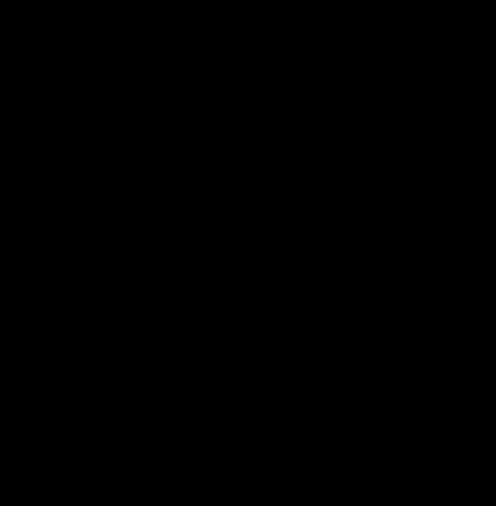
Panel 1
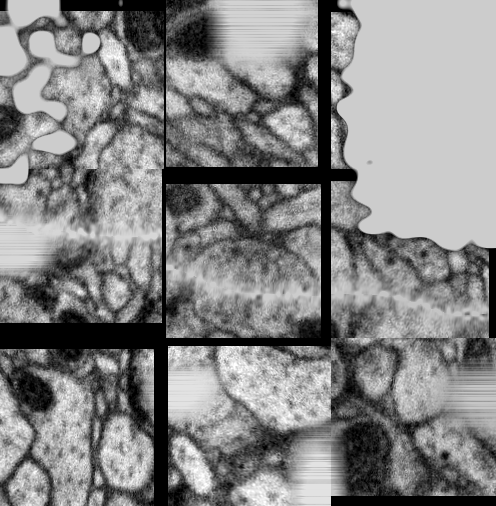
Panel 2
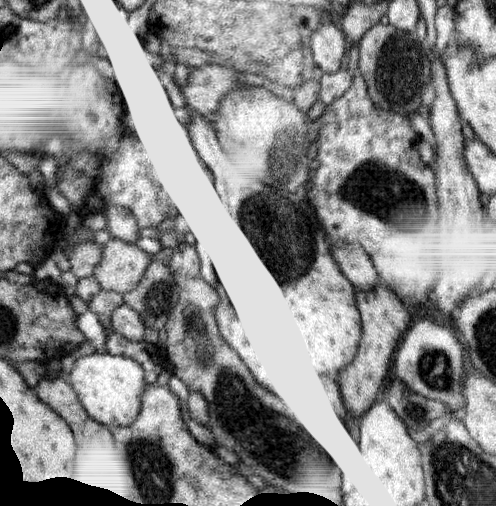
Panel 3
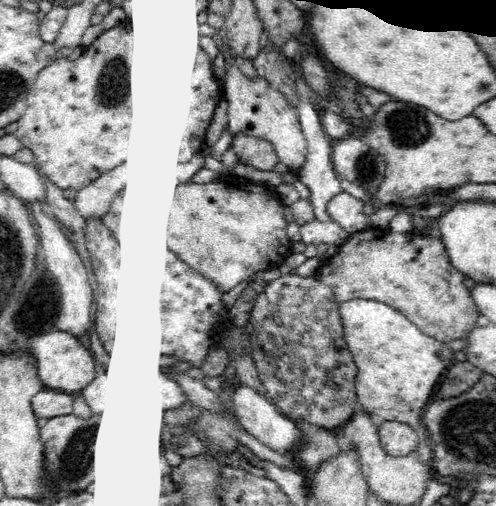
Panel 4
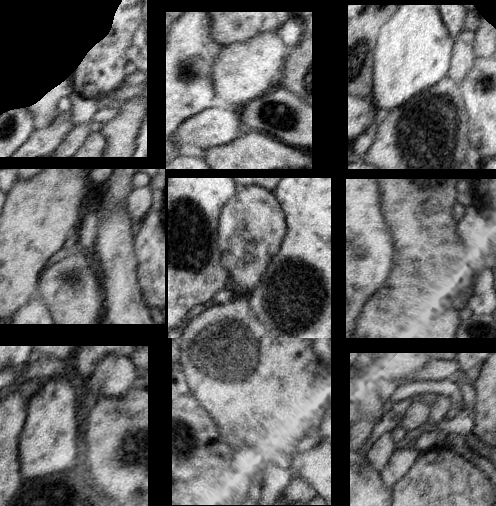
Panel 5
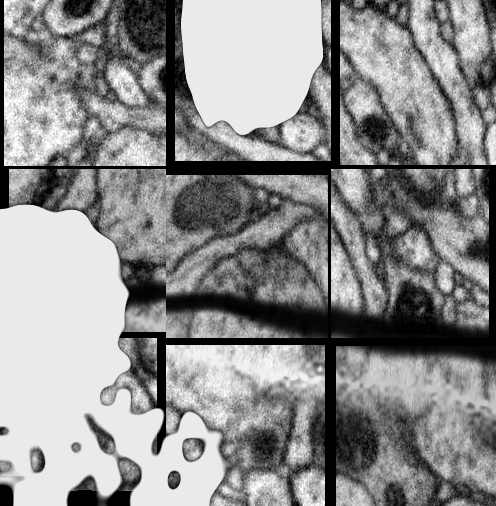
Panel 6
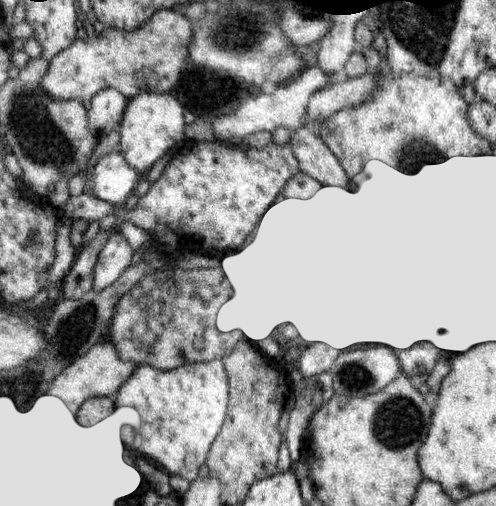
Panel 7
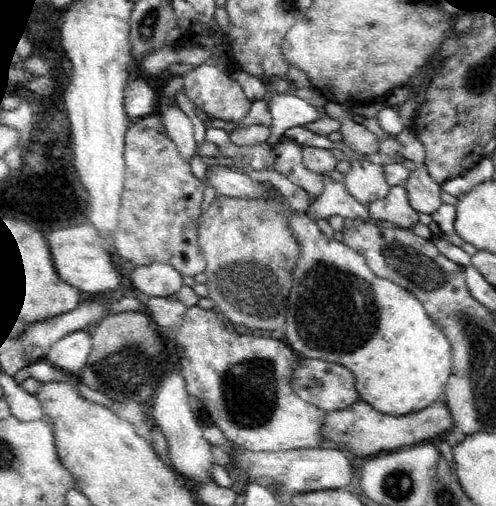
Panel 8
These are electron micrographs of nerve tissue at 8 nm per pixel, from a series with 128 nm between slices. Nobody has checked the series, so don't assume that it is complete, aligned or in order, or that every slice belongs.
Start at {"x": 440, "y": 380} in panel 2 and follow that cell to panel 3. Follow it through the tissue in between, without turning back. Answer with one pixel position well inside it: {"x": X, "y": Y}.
{"x": 487, "y": 406}

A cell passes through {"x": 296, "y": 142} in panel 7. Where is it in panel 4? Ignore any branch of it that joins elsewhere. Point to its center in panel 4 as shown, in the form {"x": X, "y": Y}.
{"x": 92, "y": 203}

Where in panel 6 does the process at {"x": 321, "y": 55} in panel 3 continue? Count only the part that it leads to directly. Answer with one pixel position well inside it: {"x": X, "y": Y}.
{"x": 300, "y": 132}

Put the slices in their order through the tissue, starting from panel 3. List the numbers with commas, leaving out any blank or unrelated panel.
3, 8, 5, 6, 2, 4, 7

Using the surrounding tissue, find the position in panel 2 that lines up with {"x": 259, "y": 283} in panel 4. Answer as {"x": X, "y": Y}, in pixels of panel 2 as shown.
{"x": 184, "y": 252}

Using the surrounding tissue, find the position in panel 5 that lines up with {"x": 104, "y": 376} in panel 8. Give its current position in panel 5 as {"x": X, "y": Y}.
{"x": 57, "y": 281}

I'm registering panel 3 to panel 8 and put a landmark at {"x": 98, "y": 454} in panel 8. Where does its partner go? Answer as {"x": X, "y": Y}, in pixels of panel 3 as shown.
{"x": 482, "y": 78}

